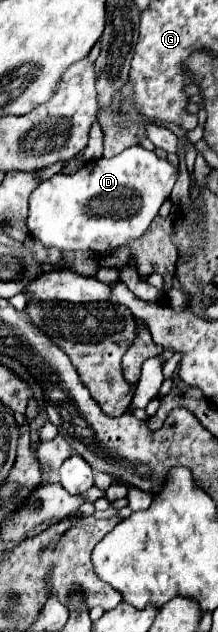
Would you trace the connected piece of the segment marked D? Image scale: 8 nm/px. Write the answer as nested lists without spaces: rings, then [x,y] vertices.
[[[131,146],[113,158],[99,158],[85,164],[75,174],[55,174],[53,178],[41,182],[29,196],[29,234],[39,238],[47,248],[59,248],[61,252],[85,250],[97,256],[105,256],[129,242],[141,238],[155,214],[159,212],[165,198],[169,198],[179,176],[179,168],[165,158],[157,158],[155,152],[143,146]]]

